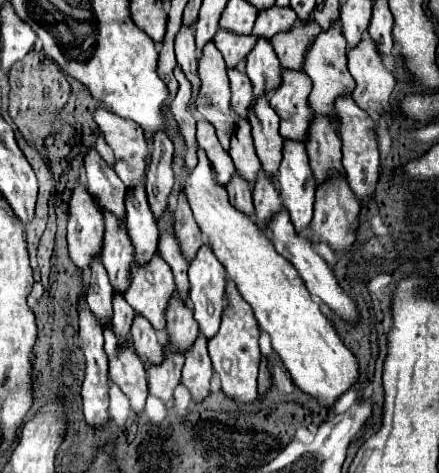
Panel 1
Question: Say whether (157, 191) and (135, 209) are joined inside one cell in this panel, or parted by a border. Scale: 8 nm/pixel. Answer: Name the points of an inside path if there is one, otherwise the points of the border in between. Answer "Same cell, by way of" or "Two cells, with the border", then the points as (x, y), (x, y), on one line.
Two cells, with the border (144, 182), (146, 185), (146, 194), (148, 197), (148, 202), (150, 203), (150, 208), (152, 209), (152, 212), (154, 213), (154, 216), (157, 219)

